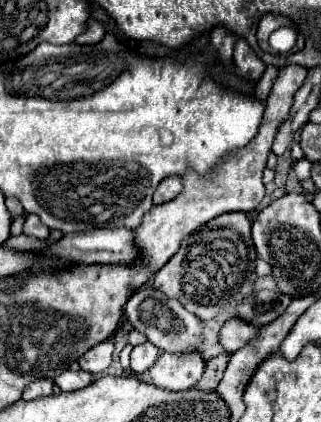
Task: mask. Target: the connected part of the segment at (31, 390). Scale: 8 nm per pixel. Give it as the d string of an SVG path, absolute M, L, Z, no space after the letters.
M36 380L34 384L26 386L22 400L36 400L42 396L50 396L52 388L54 388L54 382L50 382L50 380Z

